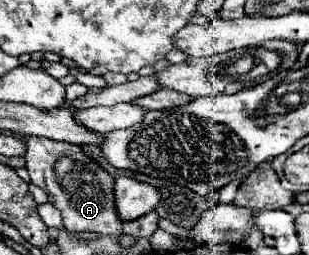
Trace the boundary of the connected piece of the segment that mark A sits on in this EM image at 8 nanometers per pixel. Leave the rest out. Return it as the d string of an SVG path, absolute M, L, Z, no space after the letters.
M24 137L26 169L30 181L42 187L50 201L64 217L64 229L70 235L98 233L98 235L120 235L122 219L118 217L114 203L114 177L86 155L82 145L52 141L46 137Z

